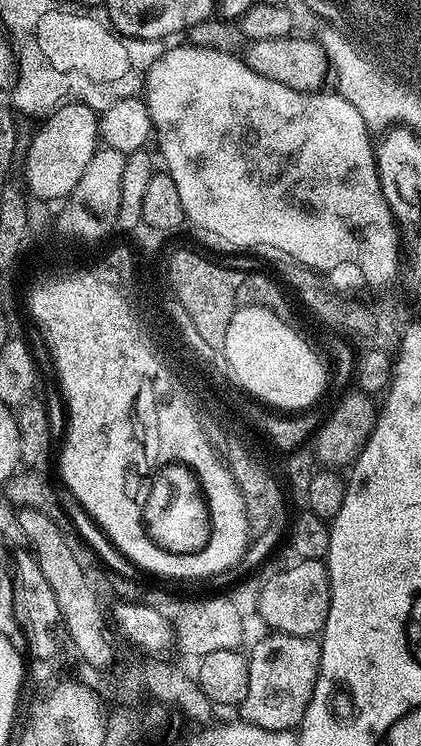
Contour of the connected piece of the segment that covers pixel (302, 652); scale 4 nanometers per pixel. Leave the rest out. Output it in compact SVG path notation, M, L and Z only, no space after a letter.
M278 631L268 635L272 636L262 637L248 656L250 690L239 704L238 712L254 726L266 726L266 730L296 730L310 706L320 673L320 642L314 636L295 636Z

